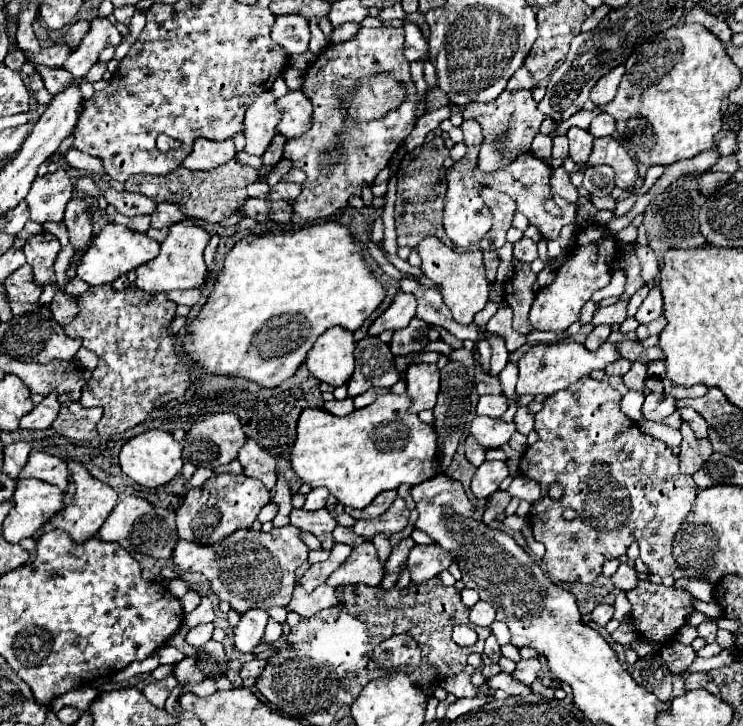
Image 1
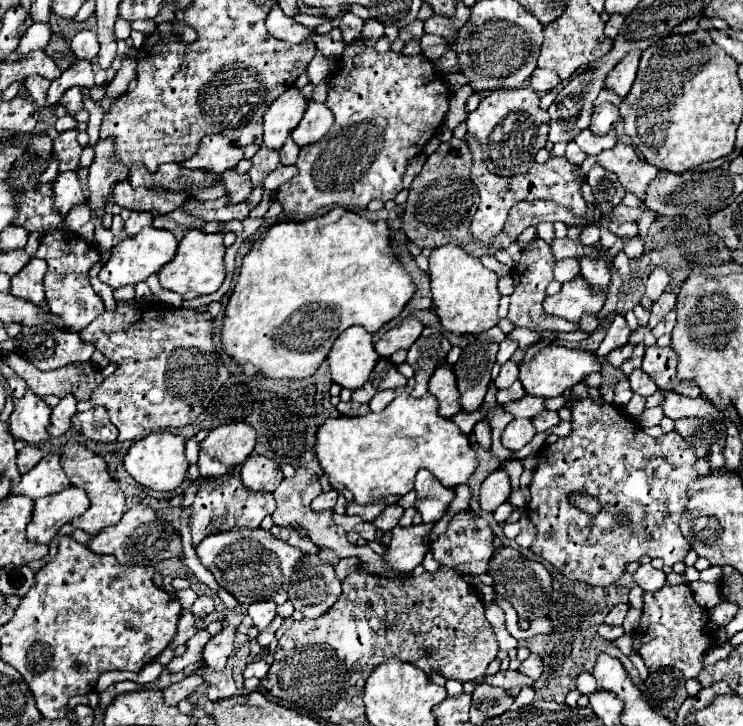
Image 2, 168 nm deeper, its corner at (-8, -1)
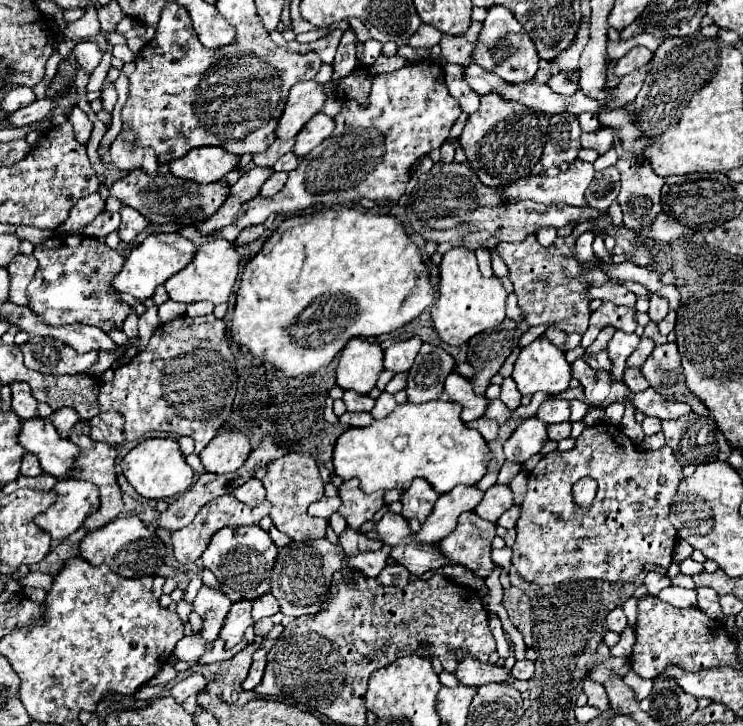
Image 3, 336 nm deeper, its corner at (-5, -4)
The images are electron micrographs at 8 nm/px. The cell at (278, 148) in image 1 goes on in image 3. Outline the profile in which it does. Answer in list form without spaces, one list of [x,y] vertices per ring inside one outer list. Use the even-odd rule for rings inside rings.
[[[287,153],[287,155],[283,155],[277,163],[275,163],[275,171],[291,171],[291,169],[295,169],[299,165],[299,157],[295,155],[295,153]]]

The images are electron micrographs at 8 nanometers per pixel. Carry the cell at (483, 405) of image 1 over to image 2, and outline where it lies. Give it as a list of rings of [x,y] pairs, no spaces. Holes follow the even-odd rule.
[[[524,396],[524,398],[518,400],[518,402],[504,404],[504,410],[510,412],[512,416],[516,416],[516,418],[518,418],[518,416],[520,416],[520,418],[534,418],[534,416],[538,416],[540,412],[546,410],[544,400],[546,400],[546,398],[542,398],[542,396]]]

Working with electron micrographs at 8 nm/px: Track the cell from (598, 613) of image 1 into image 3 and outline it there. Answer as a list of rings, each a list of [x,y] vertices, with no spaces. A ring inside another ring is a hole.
[[[621,607],[613,609],[613,611],[607,615],[607,629],[609,629],[609,631],[615,631],[615,633],[621,633],[625,627],[627,627],[627,619],[625,619],[623,609],[621,609]]]

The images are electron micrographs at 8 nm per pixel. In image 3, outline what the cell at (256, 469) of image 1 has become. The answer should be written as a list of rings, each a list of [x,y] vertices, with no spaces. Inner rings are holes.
[[[251,477],[247,483],[243,483],[241,487],[237,487],[233,491],[233,495],[239,501],[247,503],[247,505],[259,505],[259,503],[265,501],[265,487],[263,487],[263,483],[257,477]]]

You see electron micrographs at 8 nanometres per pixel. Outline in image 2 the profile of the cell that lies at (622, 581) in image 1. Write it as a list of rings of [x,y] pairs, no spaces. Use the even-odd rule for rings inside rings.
[[[642,564],[634,572],[634,580],[636,580],[636,584],[642,590],[646,590],[646,592],[658,592],[666,584],[666,574],[664,574],[664,570],[656,570],[650,564]]]

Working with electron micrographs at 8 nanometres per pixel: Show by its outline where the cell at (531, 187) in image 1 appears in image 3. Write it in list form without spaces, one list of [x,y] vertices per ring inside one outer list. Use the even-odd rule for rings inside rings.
[[[573,161],[569,163],[567,171],[561,171],[559,175],[555,177],[549,177],[549,175],[529,175],[529,177],[523,177],[519,179],[517,183],[511,183],[511,185],[505,185],[499,189],[505,205],[511,205],[511,203],[517,203],[517,201],[535,201],[535,203],[543,203],[543,205],[553,205],[553,203],[567,203],[567,205],[573,205],[573,207],[585,207],[587,201],[585,201],[585,189],[589,187],[591,179],[593,179],[593,163],[585,163],[585,161]]]

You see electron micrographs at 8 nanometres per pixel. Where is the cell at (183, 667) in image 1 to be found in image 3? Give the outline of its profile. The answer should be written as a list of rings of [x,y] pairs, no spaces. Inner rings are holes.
[[[245,599],[233,603],[229,609],[229,617],[225,617],[225,625],[221,627],[219,633],[219,639],[225,641],[225,649],[233,649],[243,639],[243,633],[249,625],[253,625],[251,601]]]

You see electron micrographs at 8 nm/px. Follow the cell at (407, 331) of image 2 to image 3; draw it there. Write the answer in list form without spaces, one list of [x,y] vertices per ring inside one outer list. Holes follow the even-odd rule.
[[[417,335],[397,341],[395,345],[389,345],[383,353],[385,353],[385,369],[401,373],[401,371],[409,371],[413,365],[413,359],[421,347],[421,339]]]

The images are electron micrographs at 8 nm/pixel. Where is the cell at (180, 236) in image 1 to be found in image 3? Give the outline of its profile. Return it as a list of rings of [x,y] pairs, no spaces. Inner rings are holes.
[[[215,239],[215,241],[199,245],[199,249],[193,257],[193,263],[189,263],[185,269],[181,269],[173,277],[169,277],[169,281],[165,281],[169,299],[183,301],[183,303],[193,303],[193,301],[211,301],[215,305],[225,303],[229,299],[231,289],[237,279],[239,259],[241,257],[235,251],[233,243],[229,243],[227,239]]]

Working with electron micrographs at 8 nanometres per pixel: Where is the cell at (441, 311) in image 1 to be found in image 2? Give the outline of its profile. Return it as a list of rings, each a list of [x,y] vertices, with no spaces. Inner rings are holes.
[[[516,328],[516,330],[510,332],[508,336],[514,338],[514,340],[518,340],[522,348],[526,348],[526,346],[530,346],[530,344],[536,344],[536,342],[540,340],[540,334],[538,334],[538,332],[532,332],[532,330],[528,330],[528,328]]]

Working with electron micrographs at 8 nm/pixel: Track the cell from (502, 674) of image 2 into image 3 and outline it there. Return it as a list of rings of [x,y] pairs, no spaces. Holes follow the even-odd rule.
[[[471,657],[463,659],[459,671],[457,671],[457,679],[463,685],[471,685],[471,687],[479,687],[483,683],[505,683],[511,677],[509,669],[491,665],[491,663],[477,663]]]

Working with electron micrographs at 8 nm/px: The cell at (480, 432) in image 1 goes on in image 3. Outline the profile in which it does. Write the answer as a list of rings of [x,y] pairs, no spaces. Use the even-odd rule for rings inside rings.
[[[529,417],[503,443],[505,457],[507,457],[507,461],[523,463],[531,455],[537,455],[547,439],[549,439],[547,437],[547,425],[535,417]]]

